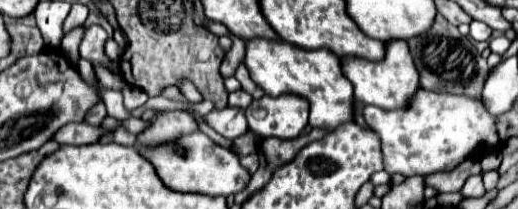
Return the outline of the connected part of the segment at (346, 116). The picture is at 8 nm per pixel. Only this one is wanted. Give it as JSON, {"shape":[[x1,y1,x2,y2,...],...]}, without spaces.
{"shape":[[248,39,246,55,242,61,252,81,262,87,268,95,278,97,282,93,294,93,310,101,310,125,326,127,328,131,336,129,340,123,354,119,354,91,352,83,342,75,340,59,326,49,306,51,278,39]]}

